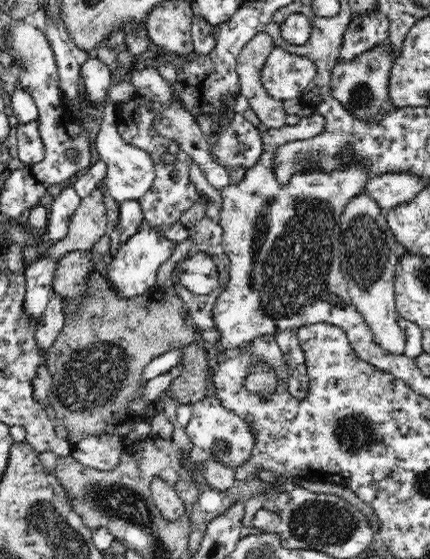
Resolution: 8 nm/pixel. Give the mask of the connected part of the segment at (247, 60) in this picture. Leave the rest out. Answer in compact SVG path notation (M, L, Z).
M264 31L257 33L237 57L236 71L240 93L249 101L249 108L259 117L261 128L280 129L286 125L282 102L274 99L262 84L263 65L275 48L273 39Z

